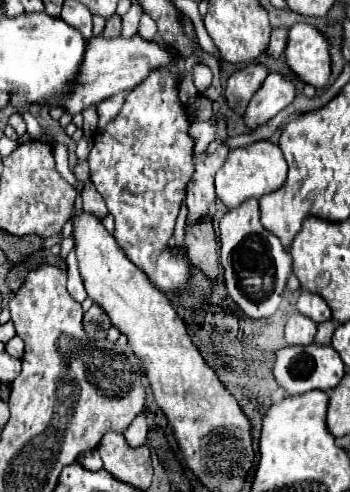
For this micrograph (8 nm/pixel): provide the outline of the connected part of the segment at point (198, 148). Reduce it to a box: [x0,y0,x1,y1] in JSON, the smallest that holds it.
[190,121,216,159]

